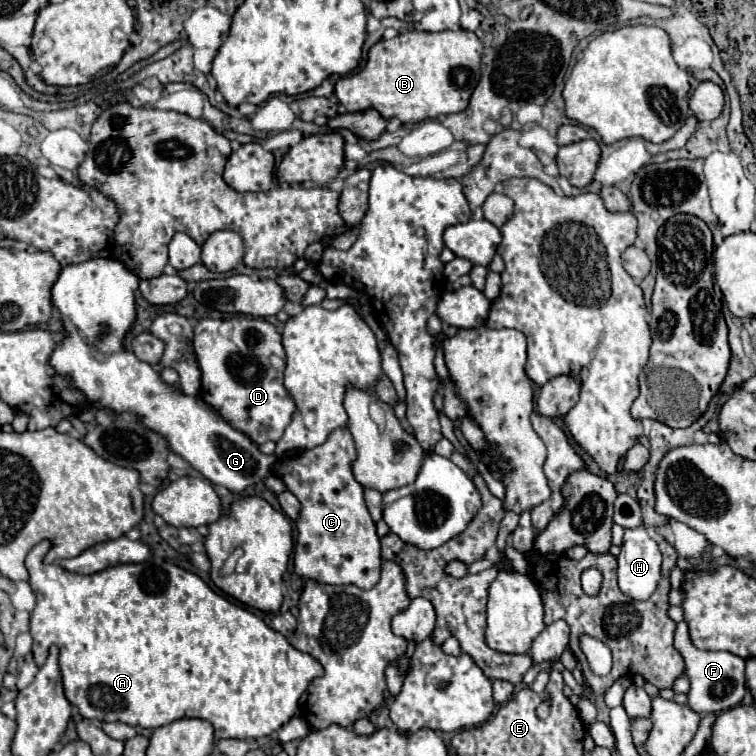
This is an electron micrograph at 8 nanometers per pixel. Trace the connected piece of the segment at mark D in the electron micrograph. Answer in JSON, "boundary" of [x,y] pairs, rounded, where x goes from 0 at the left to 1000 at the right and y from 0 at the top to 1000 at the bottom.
{"boundary":[[[339,419],[267,422],[257,433],[254,459],[267,493],[262,525],[280,536],[310,567],[336,581],[336,586],[368,583],[392,544],[392,533],[373,509],[376,493],[357,483],[357,470],[376,472],[368,435]]]}

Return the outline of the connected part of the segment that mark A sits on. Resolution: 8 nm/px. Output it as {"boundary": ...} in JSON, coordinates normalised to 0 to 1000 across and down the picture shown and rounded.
{"boundary":[[[56,716],[50,718],[34,737],[34,753],[40,758],[40,776],[48,787],[48,803],[40,811],[40,837],[45,845],[42,853],[42,866],[48,880],[58,880],[61,869],[63,869],[63,856],[74,853],[79,858],[77,866],[77,877],[79,877],[79,890],[85,898],[85,917],[87,925],[106,938],[106,946],[114,951],[130,951],[130,954],[159,954],[167,959],[185,959],[193,964],[206,964],[214,959],[222,959],[233,951],[243,951],[243,948],[265,948],[265,951],[275,951],[283,962],[283,972],[286,978],[344,978],[352,975],[362,967],[368,967],[378,954],[384,954],[394,938],[394,927],[399,922],[399,917],[405,914],[405,909],[410,906],[413,898],[423,896],[429,890],[426,880],[407,864],[399,864],[394,858],[389,858],[376,840],[370,840],[368,835],[357,832],[341,813],[331,811],[325,803],[315,803],[307,795],[286,787],[262,761],[243,755],[228,745],[206,745],[206,742],[193,742],[193,745],[175,745],[175,747],[151,747],[143,750],[138,755],[130,755],[124,761],[101,761],[95,755],[82,753],[79,747],[61,747],[56,737],[61,737],[61,731],[66,729],[69,718],[66,716]]]}

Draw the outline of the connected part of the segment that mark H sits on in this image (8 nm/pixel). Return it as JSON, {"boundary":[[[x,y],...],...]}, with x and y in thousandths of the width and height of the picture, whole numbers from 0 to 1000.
{"boundary":[[[854,697],[828,700],[817,734],[817,774],[836,792],[857,792],[876,763],[876,731]]]}

